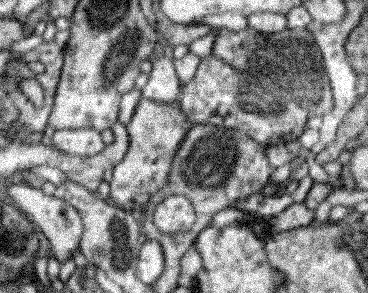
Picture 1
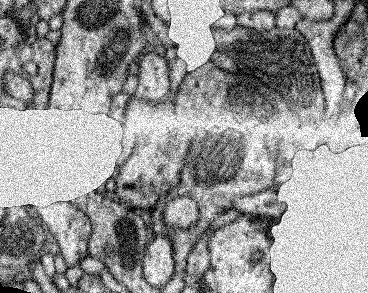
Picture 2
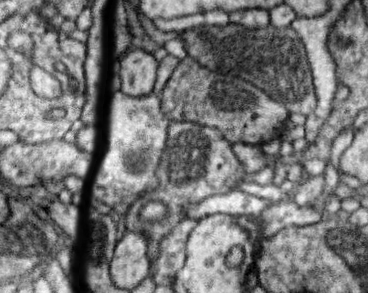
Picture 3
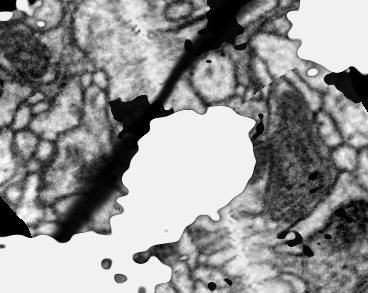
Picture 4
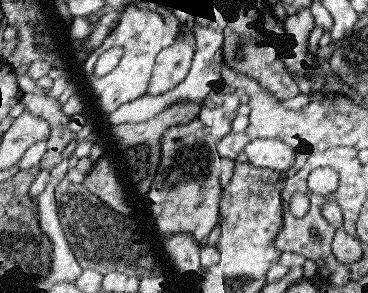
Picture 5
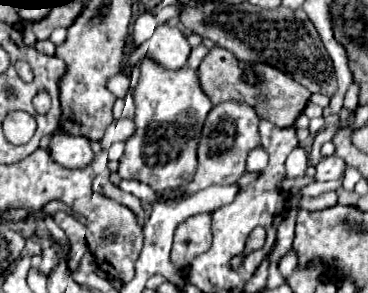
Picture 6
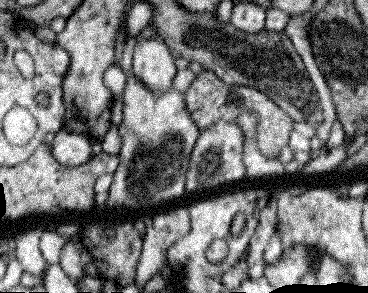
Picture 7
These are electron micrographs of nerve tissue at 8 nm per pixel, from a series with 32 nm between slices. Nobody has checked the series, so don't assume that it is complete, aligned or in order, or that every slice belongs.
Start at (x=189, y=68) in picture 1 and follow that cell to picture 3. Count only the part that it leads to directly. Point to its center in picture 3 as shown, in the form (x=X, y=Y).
(x=167, y=65)

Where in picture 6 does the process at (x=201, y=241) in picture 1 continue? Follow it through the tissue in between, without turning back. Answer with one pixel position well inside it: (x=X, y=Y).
(x=263, y=203)

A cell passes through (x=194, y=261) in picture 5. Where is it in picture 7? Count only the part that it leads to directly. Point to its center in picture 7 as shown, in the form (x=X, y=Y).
(x=154, y=61)

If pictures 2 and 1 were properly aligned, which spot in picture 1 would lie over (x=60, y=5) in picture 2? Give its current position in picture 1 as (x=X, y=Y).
(x=68, y=5)

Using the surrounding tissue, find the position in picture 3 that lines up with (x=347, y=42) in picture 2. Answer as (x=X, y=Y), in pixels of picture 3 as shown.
(x=345, y=42)

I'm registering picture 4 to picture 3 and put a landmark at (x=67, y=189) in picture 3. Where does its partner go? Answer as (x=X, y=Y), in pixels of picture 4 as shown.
(x=95, y=74)

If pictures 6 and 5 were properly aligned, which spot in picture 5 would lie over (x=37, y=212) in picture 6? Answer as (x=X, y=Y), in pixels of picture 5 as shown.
(x=313, y=94)

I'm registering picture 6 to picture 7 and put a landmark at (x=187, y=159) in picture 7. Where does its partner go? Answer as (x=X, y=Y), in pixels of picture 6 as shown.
(x=202, y=129)

